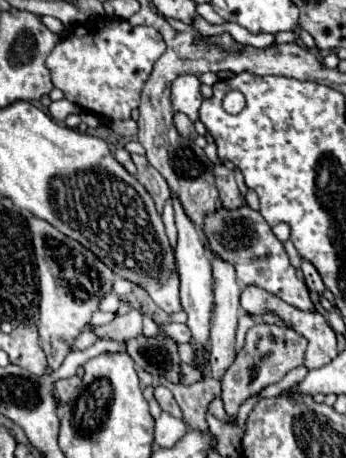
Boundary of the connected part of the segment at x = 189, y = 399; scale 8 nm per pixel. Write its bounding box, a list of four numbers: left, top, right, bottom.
[159,378,221,430]

